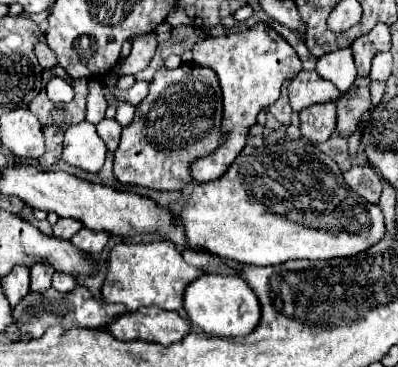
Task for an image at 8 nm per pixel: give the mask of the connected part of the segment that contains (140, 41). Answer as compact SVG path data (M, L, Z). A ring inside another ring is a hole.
M155 34L137 36L133 40L131 54L117 62L117 66L113 68L113 74L117 74L117 76L121 76L121 74L137 74L137 72L145 70L149 66L149 62L151 62L153 54L155 54L155 48L157 48Z

